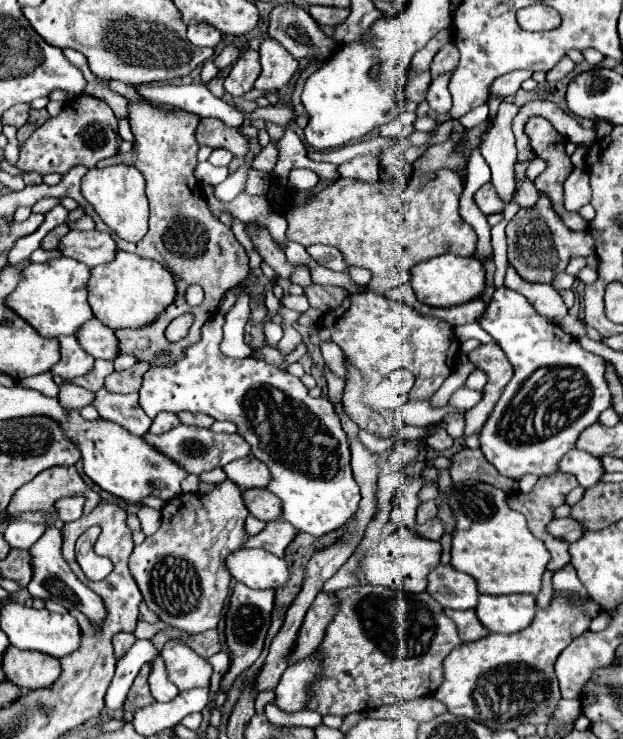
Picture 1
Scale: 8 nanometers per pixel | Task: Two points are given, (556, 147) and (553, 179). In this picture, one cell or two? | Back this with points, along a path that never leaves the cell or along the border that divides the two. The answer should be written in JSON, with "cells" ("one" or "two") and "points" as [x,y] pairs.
{"cells":"one","points":[[557,163]]}

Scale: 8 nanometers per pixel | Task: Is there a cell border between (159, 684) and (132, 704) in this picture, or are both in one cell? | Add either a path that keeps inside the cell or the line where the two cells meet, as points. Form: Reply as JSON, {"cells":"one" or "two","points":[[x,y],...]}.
{"cells":"two","points":[[150,663],[151,671],[148,677],[148,685],[152,697],[154,697],[155,699],[155,702]]}

